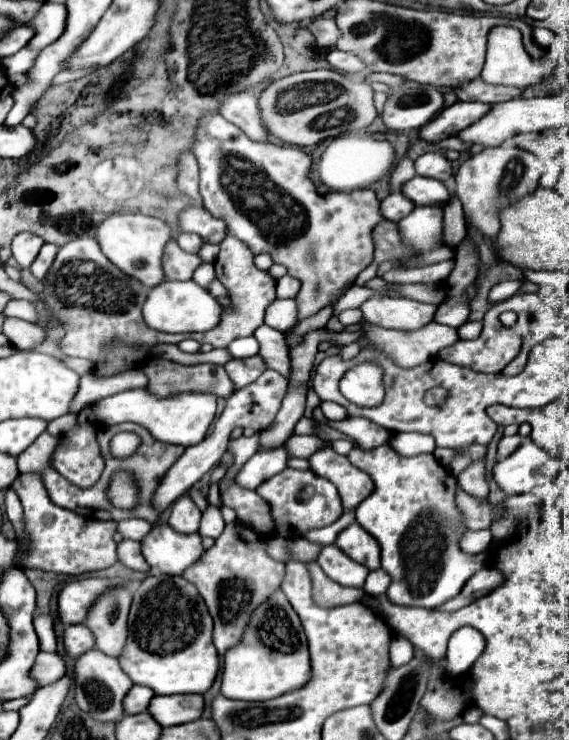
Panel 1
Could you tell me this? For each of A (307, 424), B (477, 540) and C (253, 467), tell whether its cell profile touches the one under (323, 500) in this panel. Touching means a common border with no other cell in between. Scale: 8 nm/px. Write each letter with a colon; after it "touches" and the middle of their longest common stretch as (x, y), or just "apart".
A: apart
B: apart
C: touches (269, 478)

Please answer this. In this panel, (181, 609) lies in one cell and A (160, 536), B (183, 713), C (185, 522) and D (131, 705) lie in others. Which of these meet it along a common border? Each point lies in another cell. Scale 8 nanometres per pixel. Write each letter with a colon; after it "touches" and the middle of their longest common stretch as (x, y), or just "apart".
A: touches (166, 574)
B: touches (178, 694)
C: apart
D: touches (146, 687)

